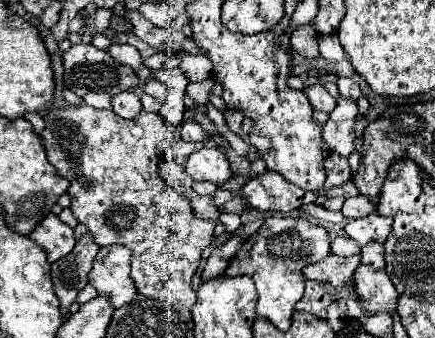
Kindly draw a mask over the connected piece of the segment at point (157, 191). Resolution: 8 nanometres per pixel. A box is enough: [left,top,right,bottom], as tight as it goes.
[44,107,214,309]

